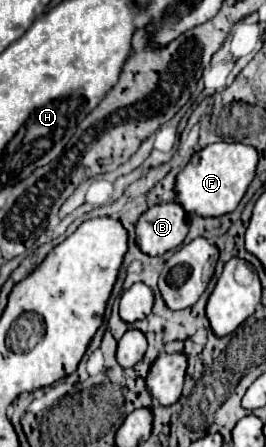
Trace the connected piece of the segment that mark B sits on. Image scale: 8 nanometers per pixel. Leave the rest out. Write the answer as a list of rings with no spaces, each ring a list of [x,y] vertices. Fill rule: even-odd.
[[[161,203],[137,221],[137,243],[147,255],[163,255],[183,243],[189,231],[189,217],[181,203]]]

